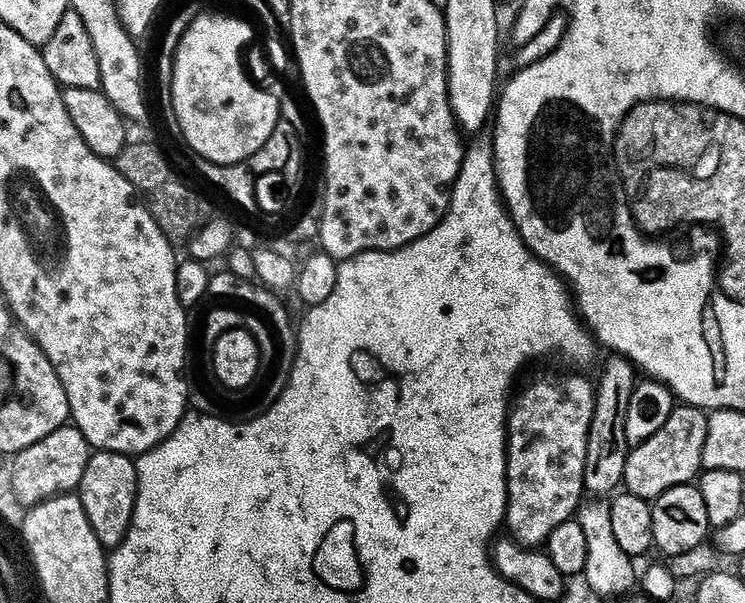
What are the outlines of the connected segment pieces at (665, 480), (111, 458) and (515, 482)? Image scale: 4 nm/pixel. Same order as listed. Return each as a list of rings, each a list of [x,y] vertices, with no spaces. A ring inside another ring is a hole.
[[[677,406],[670,414],[670,422],[666,422],[654,438],[629,451],[623,487],[638,498],[655,502],[659,496],[666,494],[666,490],[693,483],[704,468],[702,450],[706,446],[708,417],[709,413],[703,408]]]
[[[96,452],[90,458],[78,495],[86,510],[86,518],[90,518],[90,526],[94,526],[94,534],[98,534],[104,549],[114,550],[126,538],[136,509],[136,490],[139,486],[136,460],[133,457],[113,452]]]
[[[584,376],[540,380],[520,397],[517,395],[511,405],[506,528],[512,531],[511,539],[525,548],[547,545],[550,534],[562,522],[573,519],[582,507],[588,443],[596,417],[596,389],[597,385]]]

